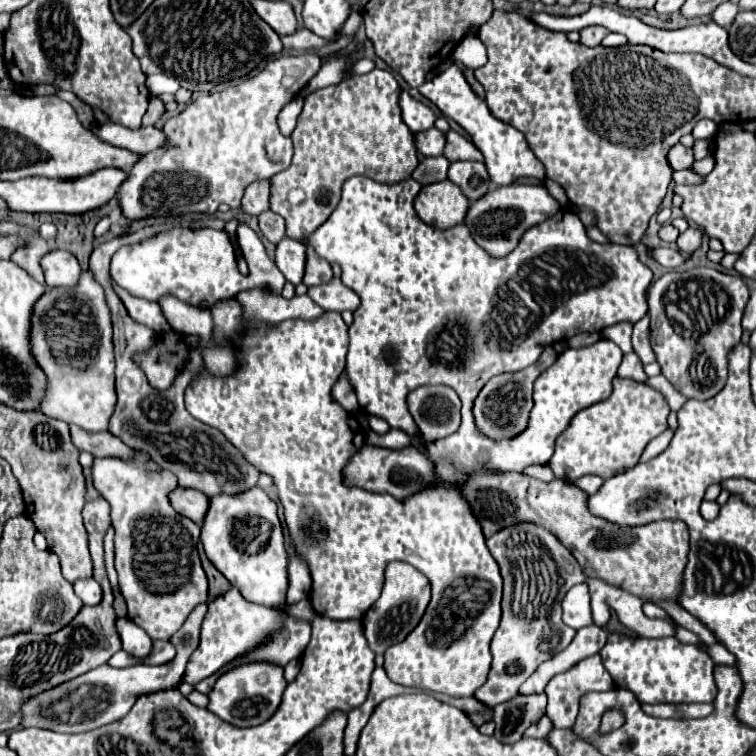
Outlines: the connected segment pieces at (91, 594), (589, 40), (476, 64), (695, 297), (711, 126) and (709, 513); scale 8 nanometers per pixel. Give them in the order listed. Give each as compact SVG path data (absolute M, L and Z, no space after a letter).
M94 578L76 580L74 582L74 592L86 606L98 606L100 600L102 600L102 588Z
M588 26L580 32L580 42L584 46L598 46L602 42L602 38L608 34L608 30L604 30L604 26Z
M476 36L464 38L464 40L454 48L452 58L454 58L454 62L460 62L462 66L472 68L472 70L484 66L486 60L488 60L488 58L486 58L486 48L484 48L484 44L482 44Z
M690 268L674 270L652 282L648 290L648 312L652 314L652 348L656 350L656 360L662 366L662 374L680 390L686 398L708 400L724 388L728 378L728 356L734 346L740 344L742 328L740 320L750 294L740 276L732 276L714 268Z
M702 120L702 122L698 122L698 124L694 126L692 136L694 136L694 138L710 138L716 130L718 130L716 122L712 122L712 120Z
M704 500L702 506L700 506L700 514L706 518L706 520L714 520L720 512L720 506L718 502L710 502L710 500Z

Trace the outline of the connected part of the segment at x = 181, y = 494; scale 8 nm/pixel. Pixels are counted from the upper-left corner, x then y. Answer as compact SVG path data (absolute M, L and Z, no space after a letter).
M176 488L172 492L172 506L186 518L190 518L192 522L196 522L198 526L204 524L206 512L210 508L210 498L202 492L196 490L188 490L188 488Z

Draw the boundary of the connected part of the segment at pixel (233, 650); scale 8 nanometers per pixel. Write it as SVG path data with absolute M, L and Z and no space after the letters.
M230 588L224 596L208 602L208 612L202 622L202 636L200 646L190 657L188 670L184 674L184 682L198 684L200 680L212 676L228 662L242 658L244 654L252 652L254 648L266 644L274 634L284 628L284 614L274 608L266 608L260 604L248 602L236 588Z

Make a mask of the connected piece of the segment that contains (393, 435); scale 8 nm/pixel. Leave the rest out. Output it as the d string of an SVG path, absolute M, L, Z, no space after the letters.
M390 430L388 434L384 436L378 436L378 434L372 434L368 432L368 442L370 444L376 444L376 446L384 446L384 448L406 448L412 444L412 436L408 436L404 430Z

